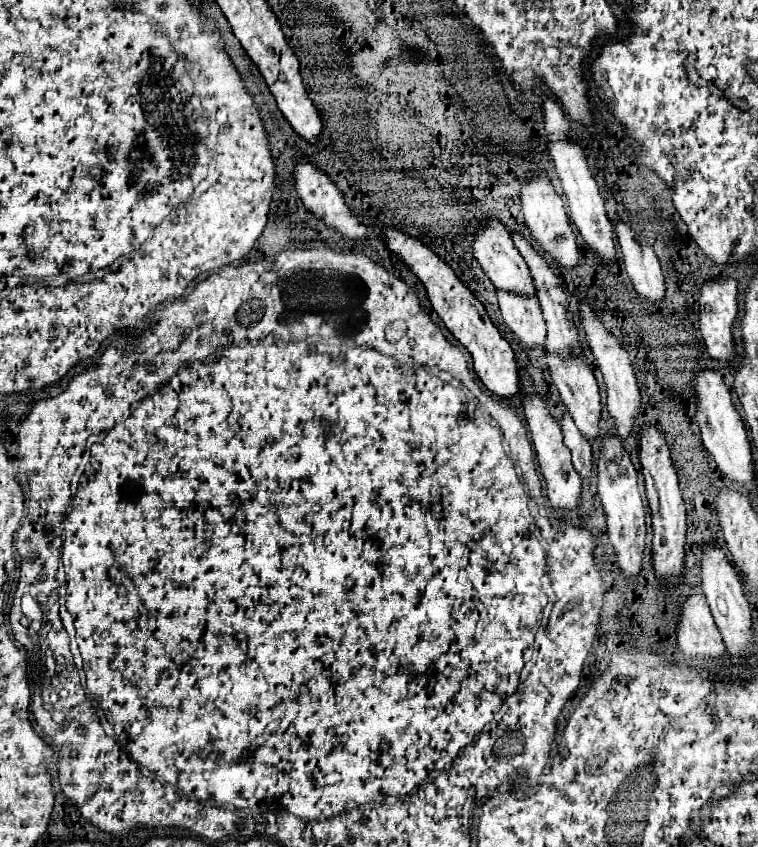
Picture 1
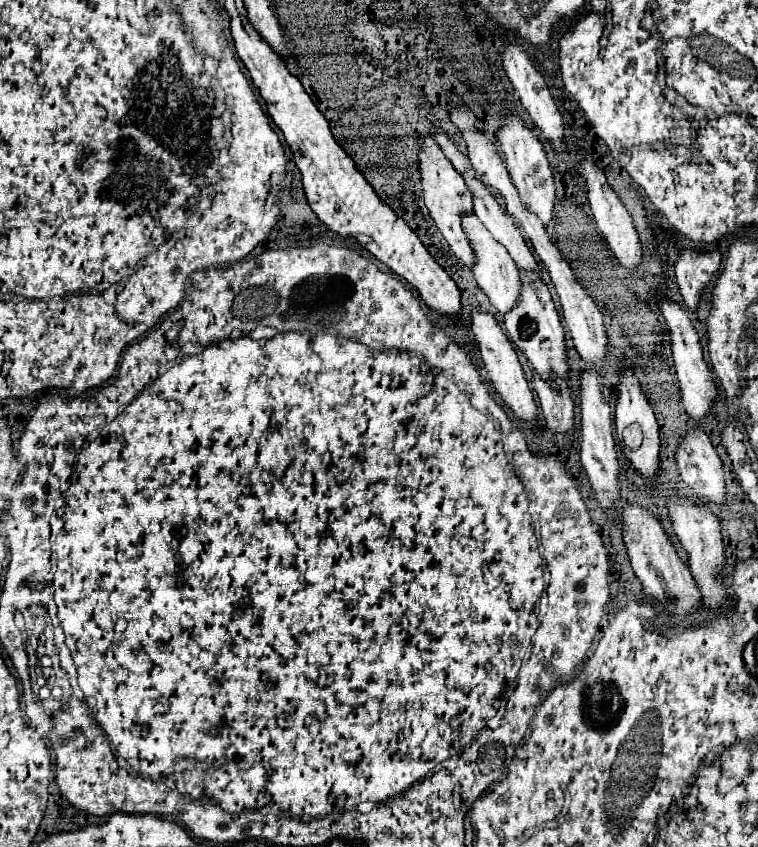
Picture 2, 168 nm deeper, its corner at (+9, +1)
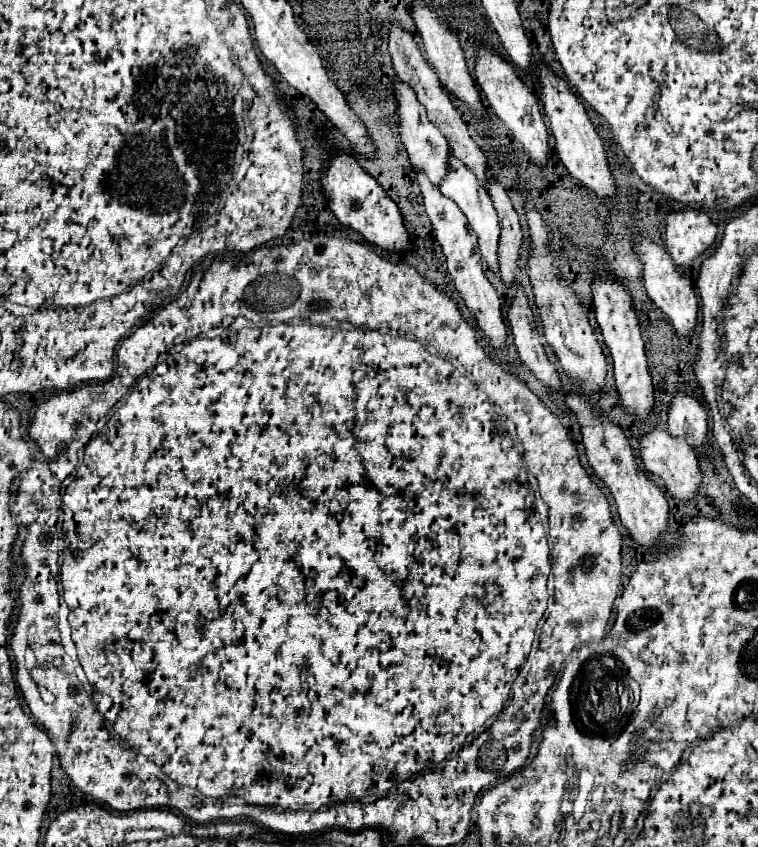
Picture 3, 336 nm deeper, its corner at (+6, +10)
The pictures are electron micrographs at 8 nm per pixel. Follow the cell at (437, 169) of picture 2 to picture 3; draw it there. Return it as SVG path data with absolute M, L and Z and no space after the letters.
M399 77L393 79L393 91L395 91L395 99L397 99L397 117L399 117L399 135L401 141L409 153L409 159L415 167L423 169L427 173L427 177L433 181L433 185L441 183L441 177L445 175L445 161L447 161L447 153L449 153L449 145L447 139L443 137L443 133L427 119L427 111L425 107L417 101L415 91L403 83Z

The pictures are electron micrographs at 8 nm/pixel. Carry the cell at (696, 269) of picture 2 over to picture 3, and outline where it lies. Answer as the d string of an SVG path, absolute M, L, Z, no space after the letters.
M697 209L671 211L665 219L665 241L677 265L689 265L697 255L713 245L717 227L707 213Z

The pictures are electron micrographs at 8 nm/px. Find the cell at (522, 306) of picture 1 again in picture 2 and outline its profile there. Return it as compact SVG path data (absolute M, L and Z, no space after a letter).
M474 214L464 218L464 230L466 230L466 236L470 238L470 244L474 246L474 252L476 252L476 264L472 266L474 278L478 282L478 286L486 292L486 296L490 298L490 302L498 310L498 314L504 316L518 304L518 300L522 296L522 280L514 266L514 260L510 258L510 254L506 252L506 248L500 242L490 238L490 232L478 222L478 218Z

